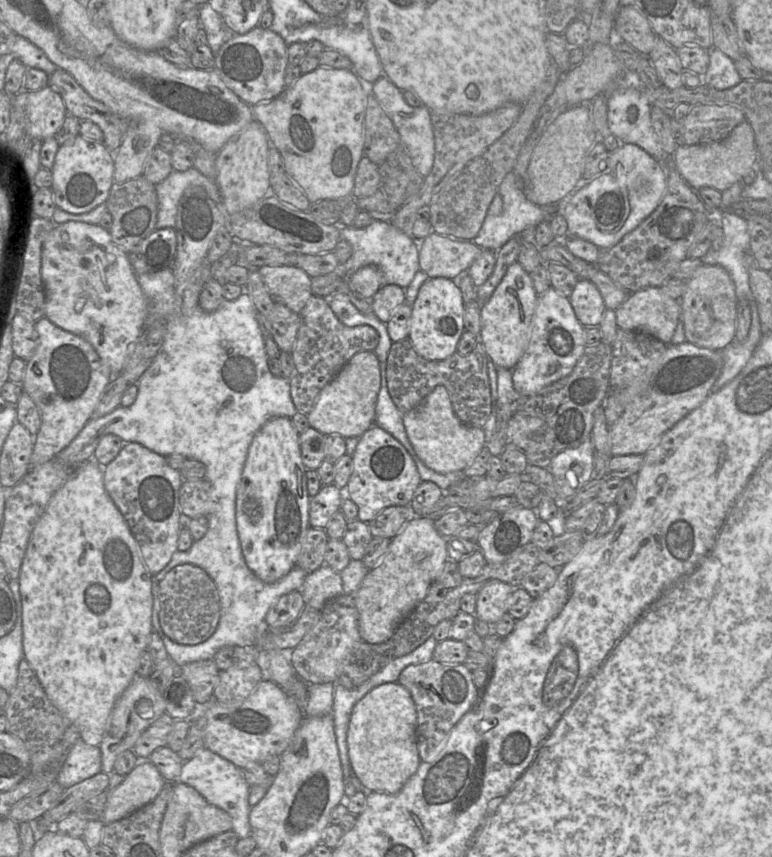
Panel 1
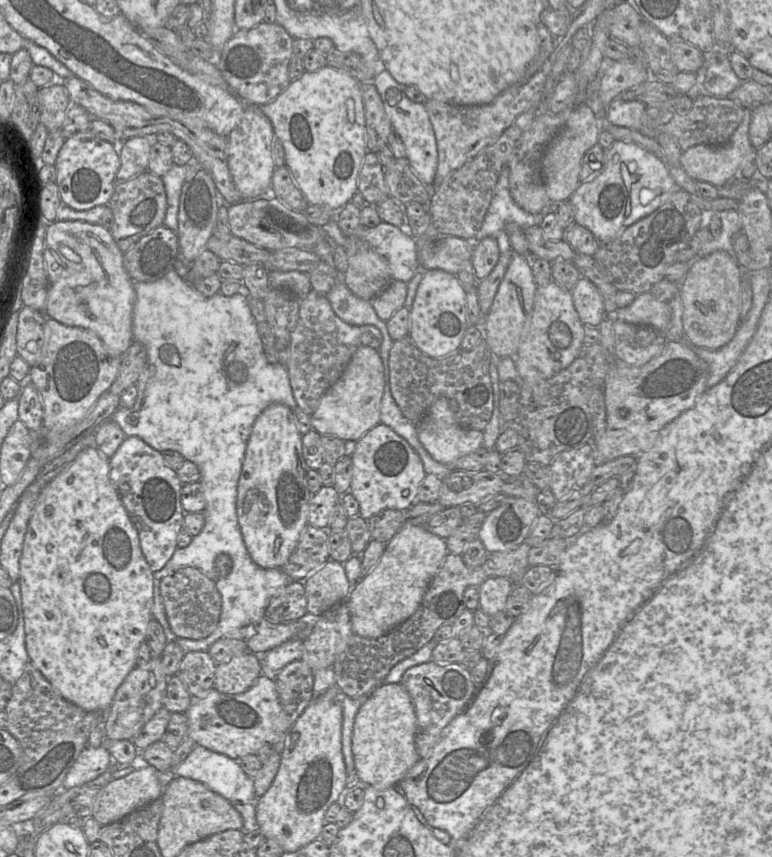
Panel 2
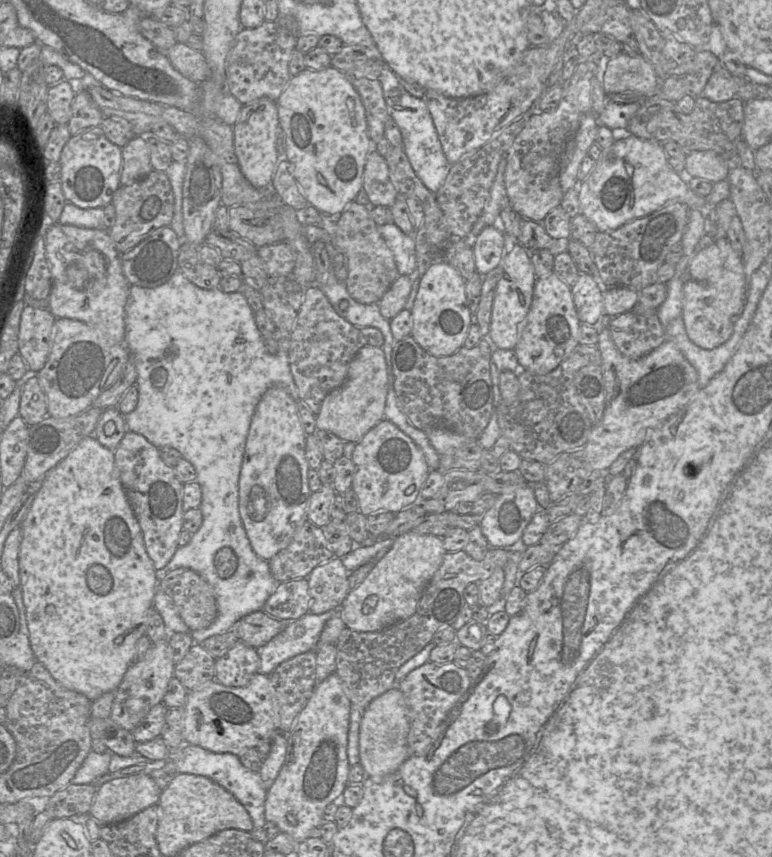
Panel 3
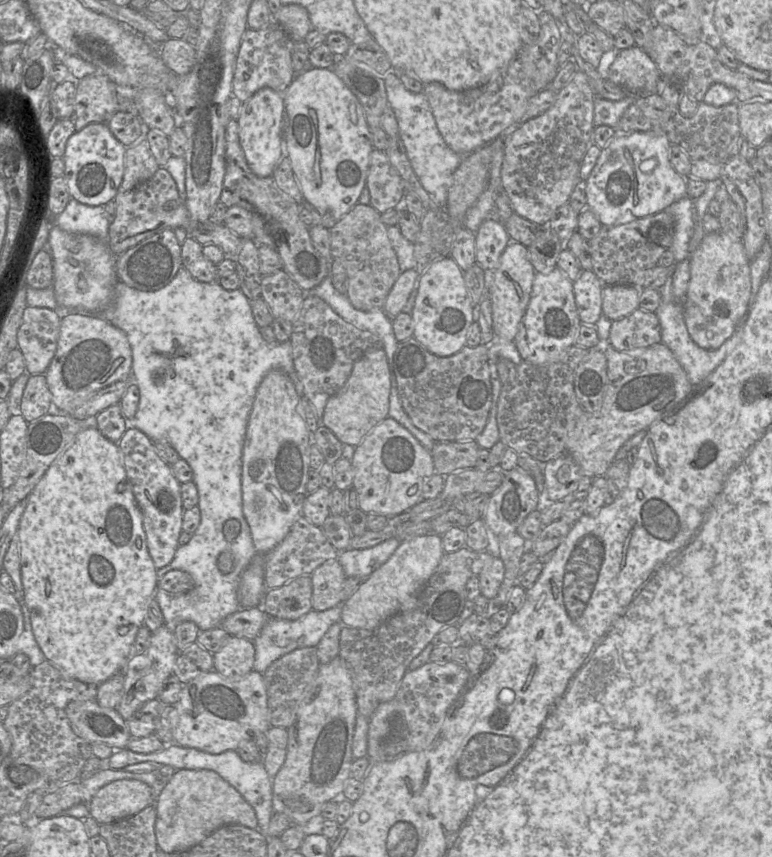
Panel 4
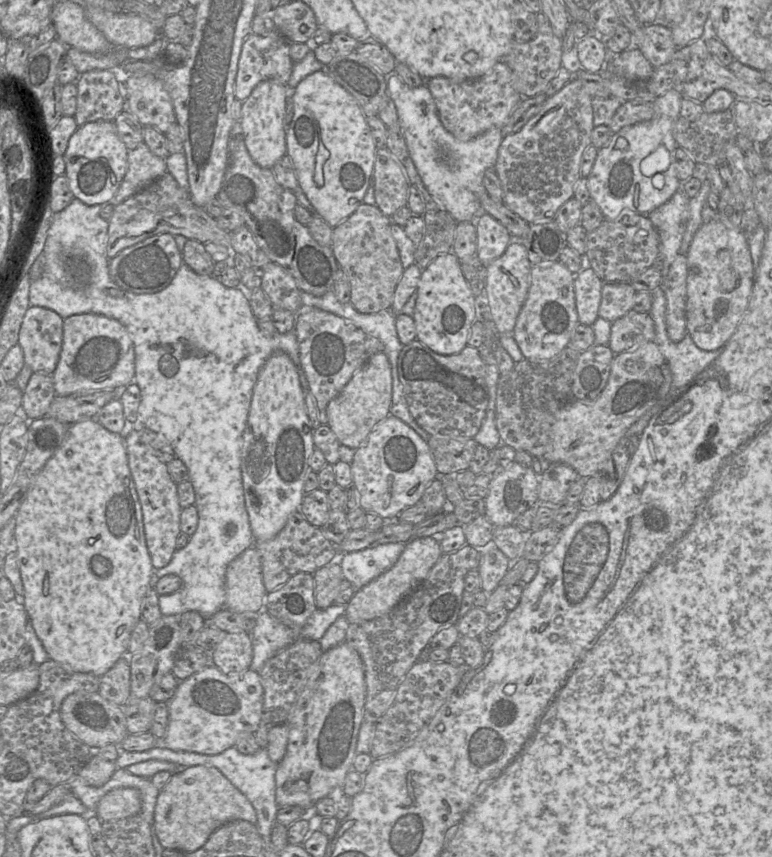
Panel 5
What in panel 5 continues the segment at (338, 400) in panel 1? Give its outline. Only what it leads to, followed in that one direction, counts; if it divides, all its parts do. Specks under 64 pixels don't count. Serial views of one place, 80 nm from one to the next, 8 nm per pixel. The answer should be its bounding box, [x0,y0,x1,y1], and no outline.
[327,352,392,449]

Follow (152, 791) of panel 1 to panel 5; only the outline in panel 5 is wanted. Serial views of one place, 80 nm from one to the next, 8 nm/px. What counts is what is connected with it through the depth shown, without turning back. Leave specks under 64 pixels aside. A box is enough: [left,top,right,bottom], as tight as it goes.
[95,788,142,822]

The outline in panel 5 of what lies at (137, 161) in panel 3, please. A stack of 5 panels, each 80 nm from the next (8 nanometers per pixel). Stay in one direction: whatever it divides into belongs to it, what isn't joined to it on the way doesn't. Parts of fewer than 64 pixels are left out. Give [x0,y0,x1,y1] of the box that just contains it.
[110,142,166,206]

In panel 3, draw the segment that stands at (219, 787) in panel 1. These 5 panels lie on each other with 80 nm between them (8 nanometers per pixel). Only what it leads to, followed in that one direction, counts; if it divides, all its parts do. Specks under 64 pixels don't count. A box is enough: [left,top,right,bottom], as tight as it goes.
[177,744,267,830]

